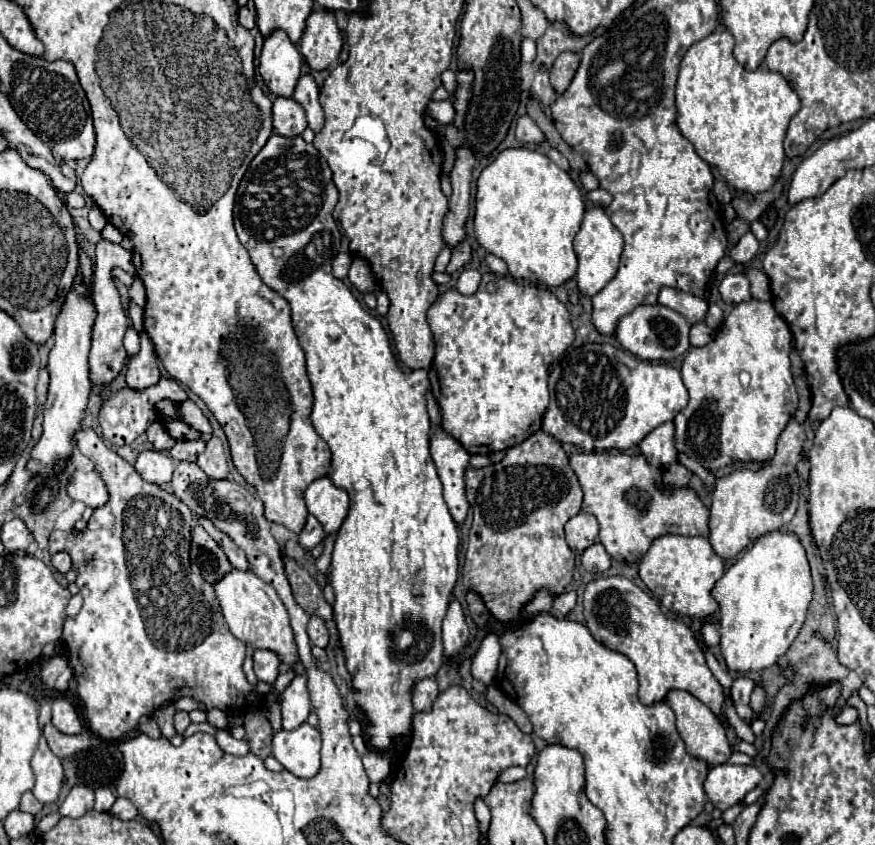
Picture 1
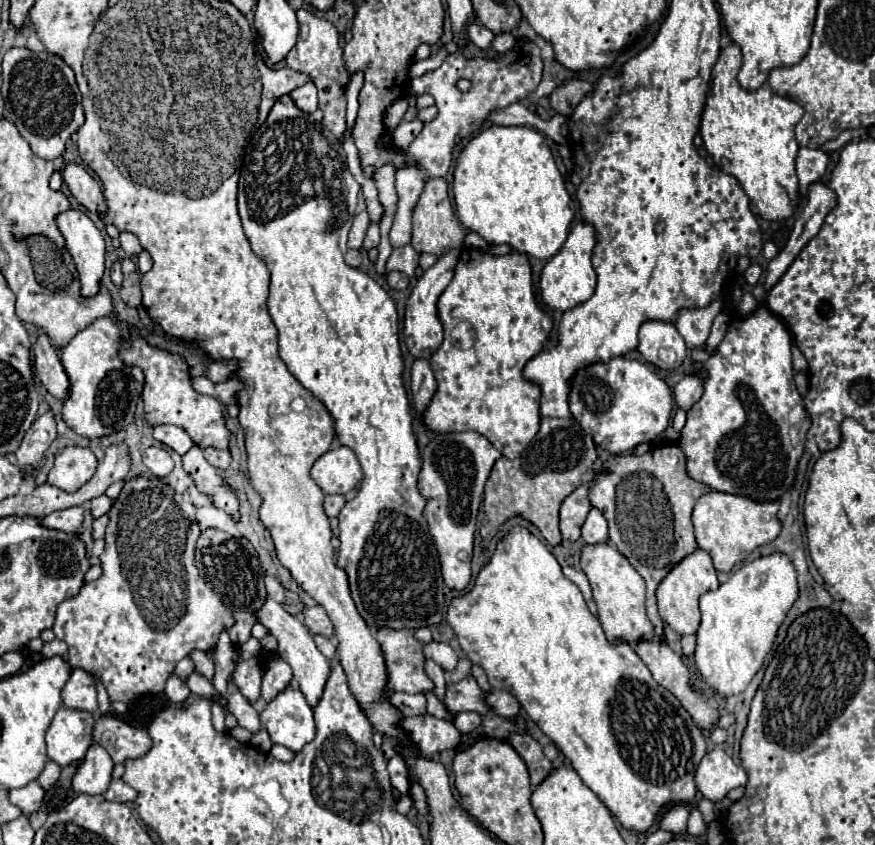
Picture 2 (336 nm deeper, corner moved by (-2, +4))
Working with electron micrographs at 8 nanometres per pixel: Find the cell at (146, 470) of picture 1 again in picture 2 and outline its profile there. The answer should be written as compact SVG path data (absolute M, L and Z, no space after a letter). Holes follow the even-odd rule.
M150 446L142 452L142 458L144 458L144 466L154 474L154 476L168 476L172 470L174 470L174 462L170 458L170 454L160 448L160 446Z

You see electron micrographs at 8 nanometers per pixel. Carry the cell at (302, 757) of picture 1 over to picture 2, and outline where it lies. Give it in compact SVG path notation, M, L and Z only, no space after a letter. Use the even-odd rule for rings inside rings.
M294 688L280 692L260 714L260 720L270 734L270 740L292 752L300 752L316 736L312 708L304 694Z

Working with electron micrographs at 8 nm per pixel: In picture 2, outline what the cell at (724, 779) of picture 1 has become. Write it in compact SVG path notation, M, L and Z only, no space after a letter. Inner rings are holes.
M720 746L710 750L696 770L696 788L710 802L720 802L732 788L746 786L746 782L744 768L736 766Z

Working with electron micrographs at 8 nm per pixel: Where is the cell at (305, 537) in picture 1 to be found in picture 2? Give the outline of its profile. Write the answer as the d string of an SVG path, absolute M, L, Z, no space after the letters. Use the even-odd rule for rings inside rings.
M336 494L336 496L324 496L324 512L326 512L326 516L328 518L336 518L338 516L338 512L342 510L342 506L344 506L344 496L340 496L340 494Z

